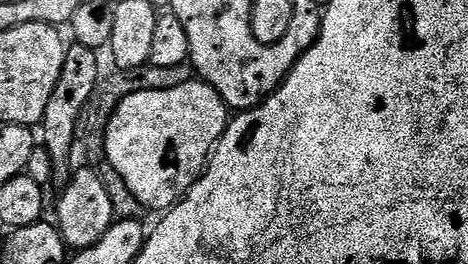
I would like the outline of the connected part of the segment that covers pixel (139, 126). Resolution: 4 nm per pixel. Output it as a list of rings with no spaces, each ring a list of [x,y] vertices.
[[[193,78],[174,90],[142,90],[115,105],[104,132],[106,163],[122,174],[130,194],[156,214],[184,199],[208,167],[208,158],[228,129],[230,109],[209,84]]]

